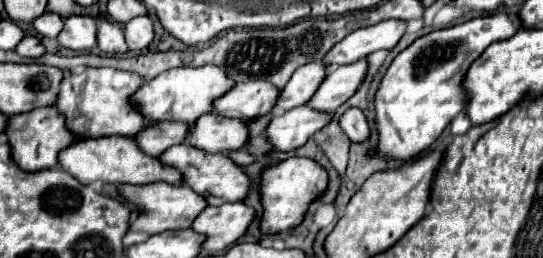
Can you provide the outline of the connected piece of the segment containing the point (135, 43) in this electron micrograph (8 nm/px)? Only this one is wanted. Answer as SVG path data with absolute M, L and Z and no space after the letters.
M135 17L125 23L125 41L129 49L145 49L153 39L153 23L149 17Z

